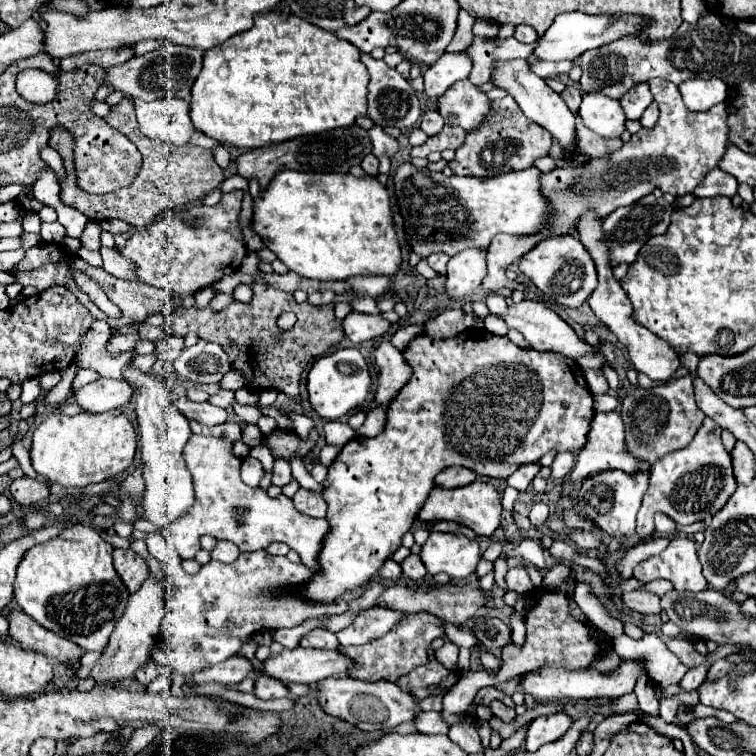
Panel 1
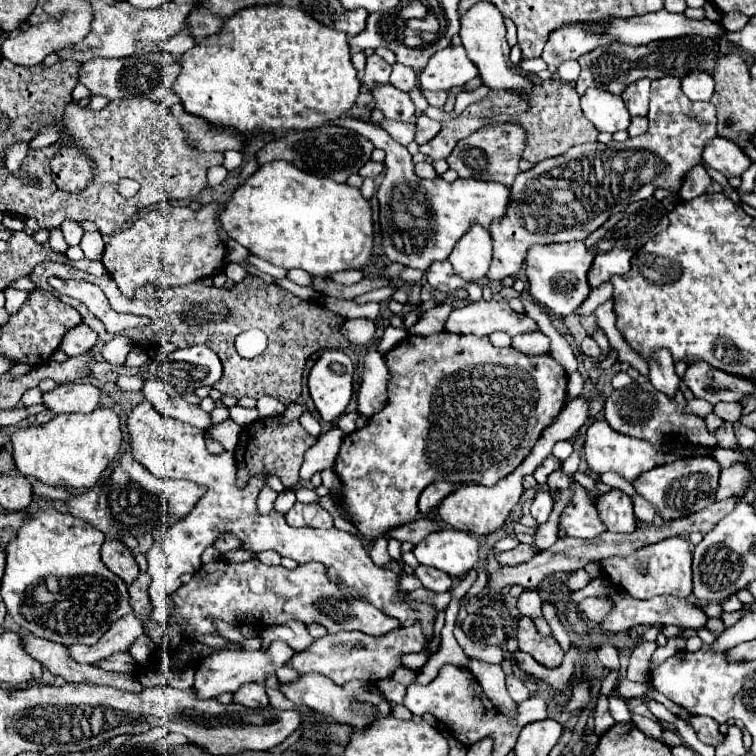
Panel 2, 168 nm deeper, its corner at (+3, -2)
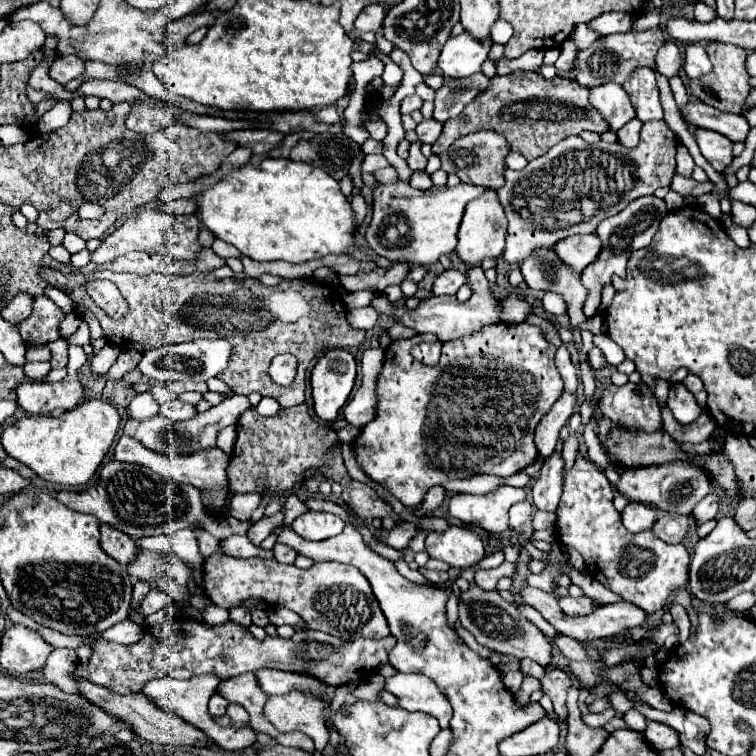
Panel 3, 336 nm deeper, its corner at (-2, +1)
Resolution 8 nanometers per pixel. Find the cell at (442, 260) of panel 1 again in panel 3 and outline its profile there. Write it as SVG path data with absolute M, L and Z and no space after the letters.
M444 270L444 272L434 280L432 294L434 294L434 296L456 294L458 288L460 288L464 282L466 282L466 274L458 272L458 270Z

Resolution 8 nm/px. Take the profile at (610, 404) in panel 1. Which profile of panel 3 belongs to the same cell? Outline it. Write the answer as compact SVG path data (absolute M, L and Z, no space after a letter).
M498 486L488 494L454 494L450 500L450 516L464 524L480 526L490 534L508 530L508 510L514 502L526 498L524 488Z

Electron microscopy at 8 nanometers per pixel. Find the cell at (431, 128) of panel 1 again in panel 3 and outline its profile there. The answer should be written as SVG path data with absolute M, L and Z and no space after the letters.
M434 118L424 120L424 122L420 122L416 126L416 132L418 132L420 142L426 142L426 144L434 144L438 140L438 136L440 136L440 130L442 130L442 124L436 122Z

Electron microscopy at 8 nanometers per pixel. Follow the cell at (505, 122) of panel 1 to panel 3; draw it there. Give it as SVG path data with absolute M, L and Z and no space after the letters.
M472 132L466 134L462 138L458 138L446 152L438 154L440 162L442 162L442 170L446 174L456 174L462 182L466 184L474 184L474 186L486 186L486 188L494 188L498 190L502 186L502 174L506 170L506 156L508 156L508 146L506 146L506 138L502 138L500 134L494 132Z

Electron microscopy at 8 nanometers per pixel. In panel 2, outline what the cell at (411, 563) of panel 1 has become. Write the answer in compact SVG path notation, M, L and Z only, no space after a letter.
M419 565L415 567L413 575L423 583L425 589L431 589L431 591L451 591L453 587L453 581L447 573L441 573L439 569L433 569L433 567L425 567L425 565Z

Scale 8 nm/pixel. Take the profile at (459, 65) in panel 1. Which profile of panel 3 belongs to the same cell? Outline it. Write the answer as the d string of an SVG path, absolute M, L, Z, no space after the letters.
M462 32L458 36L450 36L442 48L438 68L444 76L450 78L466 78L480 72L480 66L488 58L492 42L478 40L470 32Z

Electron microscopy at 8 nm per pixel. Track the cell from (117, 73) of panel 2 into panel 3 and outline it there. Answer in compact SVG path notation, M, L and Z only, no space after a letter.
M56 56L56 60L48 68L48 76L60 84L68 84L72 78L84 72L84 60L74 56Z

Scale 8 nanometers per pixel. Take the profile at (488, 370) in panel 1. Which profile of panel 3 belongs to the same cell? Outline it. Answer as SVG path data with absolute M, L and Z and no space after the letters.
M496 322L492 326L486 326L482 330L478 330L476 334L470 336L462 336L462 338L454 338L448 342L442 342L442 356L440 362L436 366L426 366L418 360L412 358L410 348L416 346L418 342L426 342L432 340L436 342L438 338L434 338L432 334L416 334L414 338L408 340L396 340L388 346L386 350L386 360L382 366L382 372L378 376L378 384L376 384L376 396L378 396L378 404L376 404L376 418L364 426L362 434L356 438L354 442L354 452L356 452L356 460L362 466L362 470L380 486L386 486L406 508L416 508L422 504L424 494L428 492L428 488L454 480L454 478L470 478L474 474L494 474L494 476L502 476L508 478L512 474L516 474L518 470L526 468L530 462L534 462L538 458L538 450L534 444L534 428L538 426L540 418L544 414L548 414L548 410L552 408L552 404L562 396L564 392L564 384L562 378L558 374L558 368L554 364L554 354L556 354L556 346L552 346L542 330L538 326L532 326L528 322L514 322L514 324L506 324L506 322Z

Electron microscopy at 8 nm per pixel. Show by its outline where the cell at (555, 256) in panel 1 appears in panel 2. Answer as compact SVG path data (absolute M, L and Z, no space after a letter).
M583 241L531 245L525 257L525 275L529 279L531 297L543 303L545 307L549 307L557 315L569 315L577 311L591 291L587 281L591 263L593 263L593 255L587 251Z

